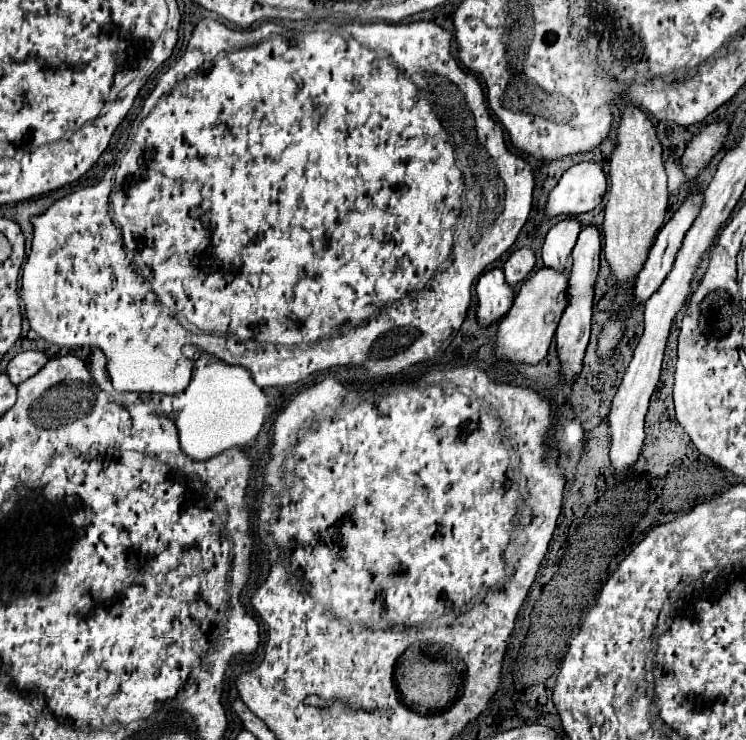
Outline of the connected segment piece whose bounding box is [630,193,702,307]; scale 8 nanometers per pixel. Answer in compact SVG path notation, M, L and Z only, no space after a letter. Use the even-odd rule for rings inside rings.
M698 193L698 195L690 195L690 197L682 203L682 207L674 213L674 217L660 229L660 233L658 233L658 237L656 237L656 243L654 243L654 247L650 249L648 259L646 259L642 271L640 271L638 277L636 277L636 285L634 285L634 293L632 293L634 299L632 299L632 303L630 303L632 307L636 307L636 305L644 305L644 303L650 299L650 295L662 285L664 277L670 273L670 269L672 269L672 265L674 265L674 259L676 259L678 249L682 247L682 239L684 239L686 231L690 229L694 217L698 215L698 209L700 209L700 207L702 207L702 193Z

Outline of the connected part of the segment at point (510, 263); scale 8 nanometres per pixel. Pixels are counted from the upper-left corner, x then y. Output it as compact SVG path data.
M518 249L510 255L510 259L504 263L502 271L506 275L506 283L508 285L518 285L522 283L528 273L534 269L534 263L536 263L536 257L530 249Z

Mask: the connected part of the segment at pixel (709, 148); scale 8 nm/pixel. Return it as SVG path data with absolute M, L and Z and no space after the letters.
M716 121L700 129L688 141L686 151L680 159L686 181L694 181L710 165L712 157L722 149L728 131L730 131L730 121Z

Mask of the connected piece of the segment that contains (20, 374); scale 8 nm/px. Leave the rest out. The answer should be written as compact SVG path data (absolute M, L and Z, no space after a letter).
M24 351L20 355L16 355L10 363L8 363L8 377L14 385L26 381L28 377L36 375L42 367L44 367L44 361L48 357L44 353L38 353L38 351Z

